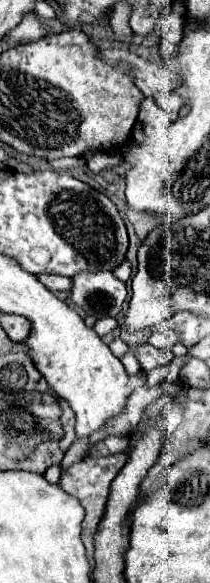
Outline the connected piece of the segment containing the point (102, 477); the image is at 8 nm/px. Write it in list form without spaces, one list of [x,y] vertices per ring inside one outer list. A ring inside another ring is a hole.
[[[127,452],[121,454],[113,454],[107,458],[83,458],[81,462],[73,464],[63,476],[61,476],[61,488],[67,490],[71,496],[79,498],[79,502],[85,508],[85,520],[83,520],[83,542],[87,548],[87,556],[93,562],[93,536],[97,532],[97,524],[103,516],[103,508],[109,496],[109,486],[115,478],[115,474],[123,468],[123,464],[127,462]]]

